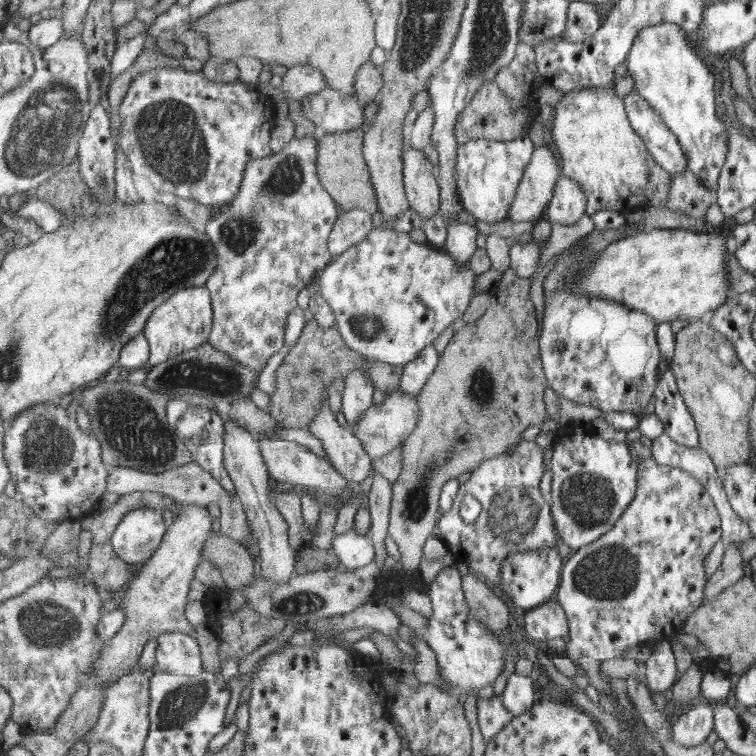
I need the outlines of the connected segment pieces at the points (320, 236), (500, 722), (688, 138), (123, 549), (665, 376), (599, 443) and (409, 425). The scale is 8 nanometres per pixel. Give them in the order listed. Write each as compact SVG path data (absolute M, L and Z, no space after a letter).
M317 130L317 132L313 134L313 137L303 137L302 139L294 138L283 152L250 162L249 166L247 166L246 179L243 180L240 194L229 205L223 208L222 214L215 216L214 220L211 220L206 226L205 234L209 236L211 243L215 245L218 251L218 266L214 270L214 274L210 276L207 284L205 284L210 290L214 304L214 327L212 328L209 342L216 349L229 353L236 361L242 362L246 367L258 373L267 366L267 362L269 362L271 356L275 356L283 346L286 346L288 318L289 315L299 307L299 304L297 304L299 292L301 292L305 286L315 283L316 275L334 260L334 256L330 253L329 247L330 235L331 232L334 231L335 224L338 223L342 211L331 197L331 194L327 192L325 186L321 184L318 168L318 140L320 135Z
M492 696L490 700L476 702L477 719L484 739L489 744L511 721L513 714L503 705L500 696Z
M667 22L642 28L634 40L626 65L636 92L650 101L650 105L678 136L687 156L687 171L693 173L705 189L716 191L717 174L730 151L729 144L726 144L728 136L715 118L713 98L717 98L717 94L713 94L713 86L718 85L711 72L695 56L681 25Z
M129 510L117 525L111 541L114 549L135 566L145 564L161 546L167 534L165 518L159 510Z
M667 369L658 379L652 408L665 425L665 433L685 447L698 447L698 431L679 394L674 369Z
M565 436L553 450L551 503L557 533L575 552L609 532L634 502L638 465L628 442L609 442L599 436Z
M399 392L390 393L385 400L371 407L352 428L355 437L358 437L364 445L373 462L377 458L383 458L392 450L402 447L413 431L416 429L420 419L421 407L417 396Z

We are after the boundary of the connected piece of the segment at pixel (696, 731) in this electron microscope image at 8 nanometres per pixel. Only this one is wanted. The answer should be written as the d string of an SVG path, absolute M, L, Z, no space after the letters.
M709 704L689 705L672 722L672 739L686 747L701 744L714 728L713 708Z

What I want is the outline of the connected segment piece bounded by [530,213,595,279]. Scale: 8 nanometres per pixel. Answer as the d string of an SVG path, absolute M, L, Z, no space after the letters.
M587 213L577 224L571 226L559 225L559 223L553 221L549 222L549 224L551 224L551 230L548 231L551 244L543 250L537 272L533 272L534 276L530 276L530 279L538 275L550 258L567 250L574 242L588 235L595 228L593 219Z

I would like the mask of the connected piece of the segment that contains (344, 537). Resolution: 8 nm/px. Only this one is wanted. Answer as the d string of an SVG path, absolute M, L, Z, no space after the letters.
M353 530L334 536L331 541L333 552L349 570L367 566L376 560L374 541L367 534Z

